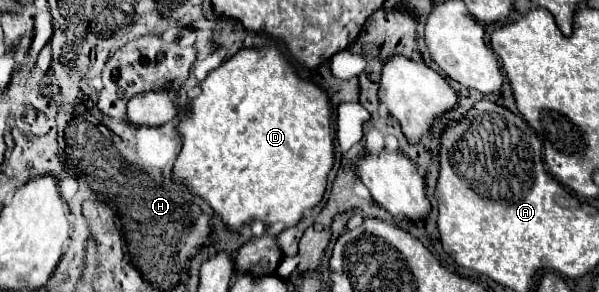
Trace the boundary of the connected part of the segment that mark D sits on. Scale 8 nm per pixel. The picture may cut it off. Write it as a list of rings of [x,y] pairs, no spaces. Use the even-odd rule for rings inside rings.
[[[264,46],[260,50],[240,50],[238,54],[234,54],[230,60],[222,62],[216,70],[212,70],[206,80],[200,84],[202,94],[194,100],[190,100],[184,118],[180,120],[180,124],[176,126],[176,132],[182,138],[182,150],[178,154],[178,160],[174,164],[172,170],[172,180],[176,180],[176,184],[182,184],[184,188],[188,188],[188,192],[196,198],[202,198],[204,202],[210,204],[210,208],[222,218],[222,222],[226,224],[226,228],[230,232],[238,232],[244,224],[250,224],[254,220],[266,224],[266,226],[274,226],[274,224],[284,224],[284,228],[292,228],[300,222],[300,218],[304,216],[306,210],[312,210],[324,196],[326,190],[326,178],[328,172],[334,164],[334,138],[332,138],[332,122],[330,122],[330,104],[328,104],[328,96],[316,86],[310,84],[308,80],[298,78],[298,74],[294,72],[292,64],[282,56],[282,52],[274,46]]]

